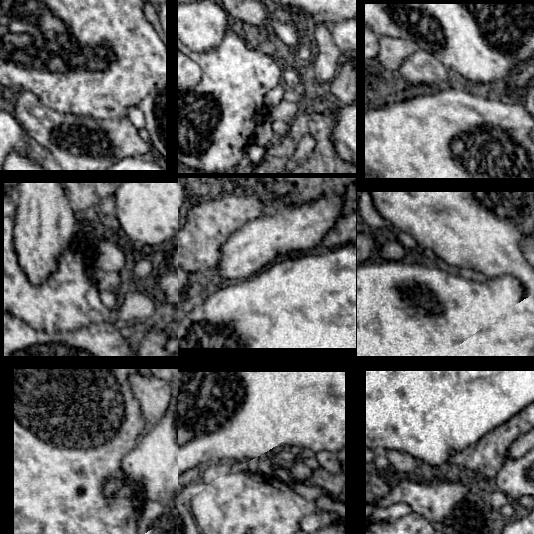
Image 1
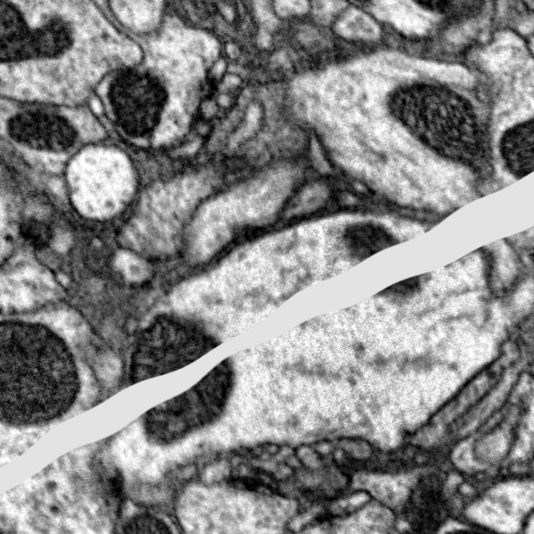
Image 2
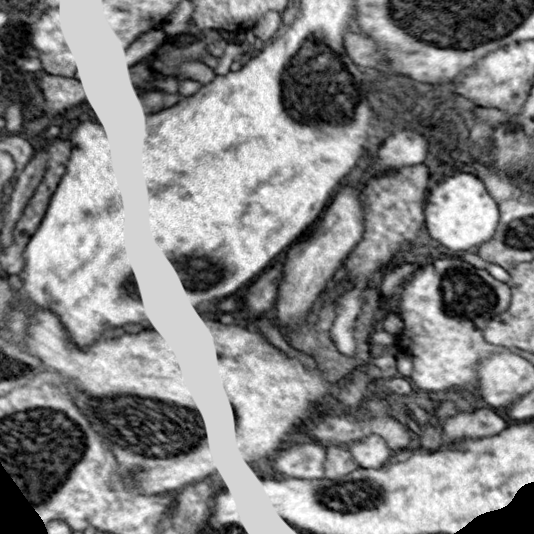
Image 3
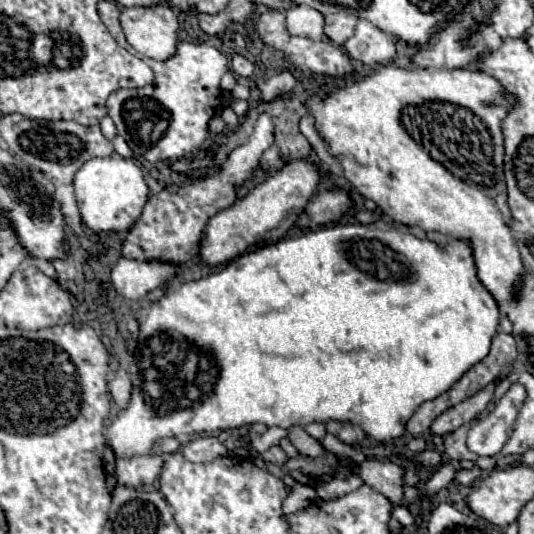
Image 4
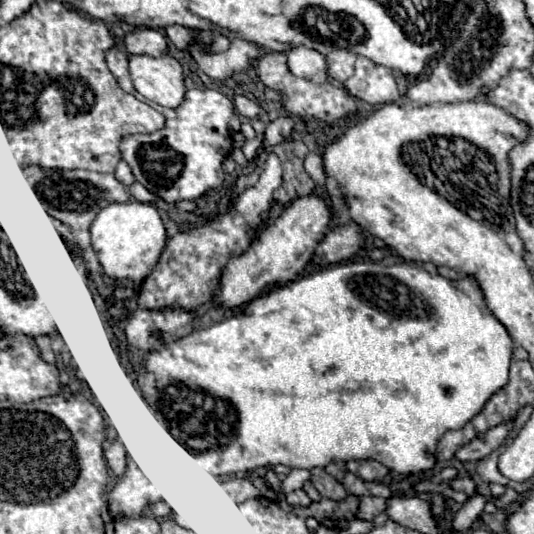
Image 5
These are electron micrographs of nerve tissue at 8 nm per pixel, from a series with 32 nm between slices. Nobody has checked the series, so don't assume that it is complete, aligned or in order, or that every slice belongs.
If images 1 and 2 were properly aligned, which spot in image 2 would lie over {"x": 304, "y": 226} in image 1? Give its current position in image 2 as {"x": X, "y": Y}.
{"x": 258, "y": 202}

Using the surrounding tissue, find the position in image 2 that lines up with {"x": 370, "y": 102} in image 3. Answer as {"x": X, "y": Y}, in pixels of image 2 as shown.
{"x": 133, "y": 326}

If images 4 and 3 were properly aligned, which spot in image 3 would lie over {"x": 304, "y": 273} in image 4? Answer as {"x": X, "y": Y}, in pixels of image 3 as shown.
{"x": 254, "y": 228}

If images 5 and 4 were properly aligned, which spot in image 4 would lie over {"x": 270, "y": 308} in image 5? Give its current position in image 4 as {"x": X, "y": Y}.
{"x": 257, "y": 266}

